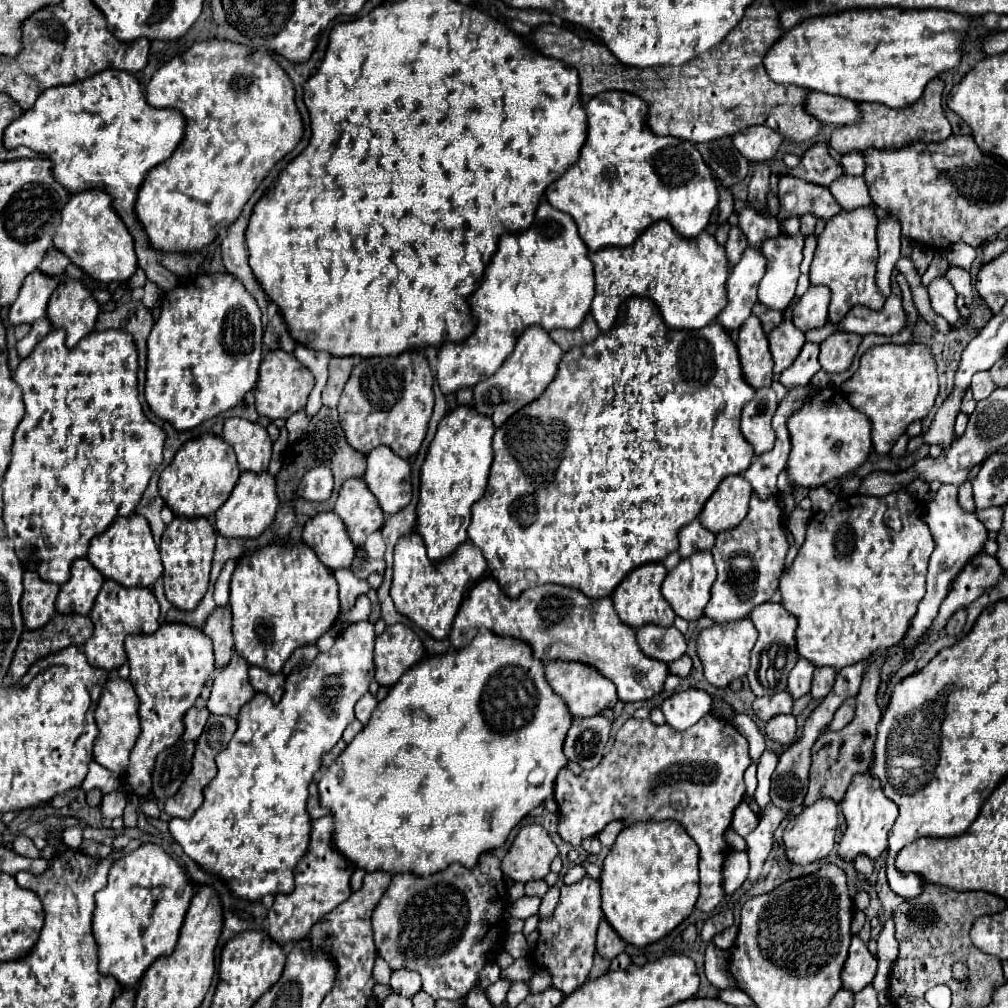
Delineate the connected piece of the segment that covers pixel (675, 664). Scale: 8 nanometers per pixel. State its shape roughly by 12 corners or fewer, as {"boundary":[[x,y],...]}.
{"boundary":[[688,654],[668,664],[672,674],[688,676],[692,658]]}

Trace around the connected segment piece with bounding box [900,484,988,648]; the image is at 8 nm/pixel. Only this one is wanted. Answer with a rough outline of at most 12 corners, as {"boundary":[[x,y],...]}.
{"boundary":[[942,484],[926,504],[934,538],[926,596],[902,648],[938,614],[952,580],[988,538],[962,512],[958,486]]}

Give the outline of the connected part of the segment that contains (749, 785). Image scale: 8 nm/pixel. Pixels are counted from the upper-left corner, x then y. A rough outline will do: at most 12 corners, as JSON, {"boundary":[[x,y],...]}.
{"boundary":[[752,762],[744,774],[746,796],[756,790],[756,764]]}

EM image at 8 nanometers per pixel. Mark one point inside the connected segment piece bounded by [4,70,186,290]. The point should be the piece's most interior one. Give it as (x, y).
(101, 133)

